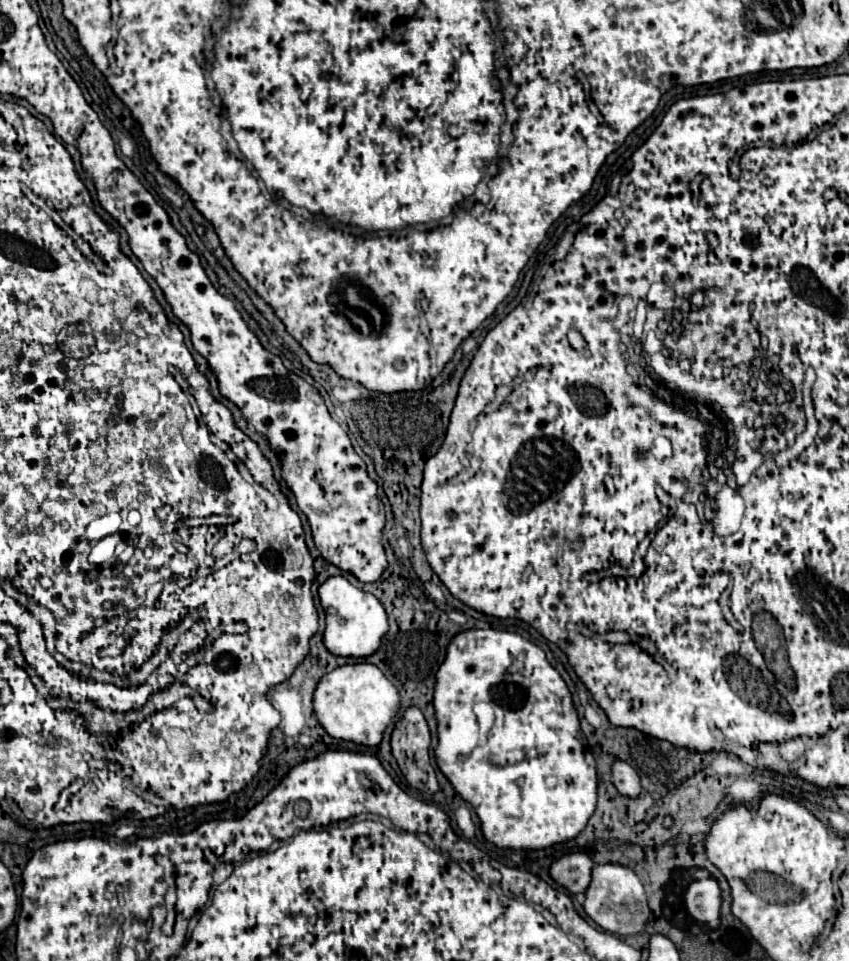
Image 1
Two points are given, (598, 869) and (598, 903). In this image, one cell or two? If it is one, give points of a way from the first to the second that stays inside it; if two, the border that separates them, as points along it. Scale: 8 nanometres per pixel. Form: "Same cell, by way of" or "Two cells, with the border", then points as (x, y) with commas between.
Same cell, by way of (606, 886)

